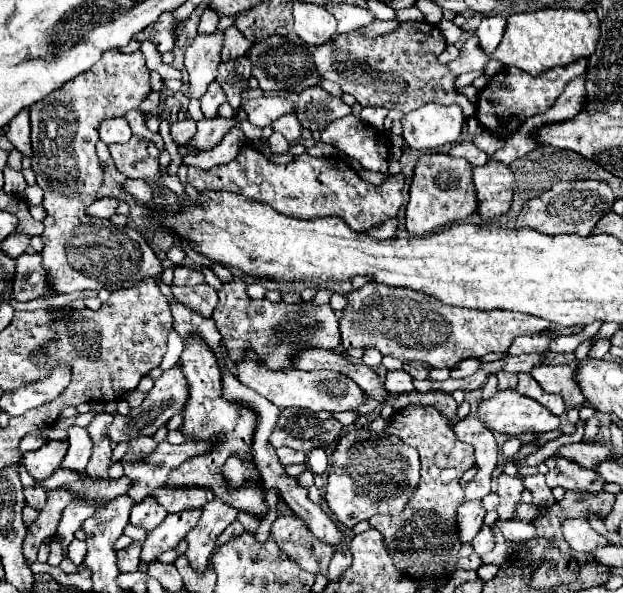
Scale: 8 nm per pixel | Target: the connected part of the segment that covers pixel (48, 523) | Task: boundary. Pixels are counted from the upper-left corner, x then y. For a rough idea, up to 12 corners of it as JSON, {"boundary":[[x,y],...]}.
{"boundary":[[51,491],[39,519],[27,527],[23,555],[37,561],[39,545],[55,533],[69,491]]}

